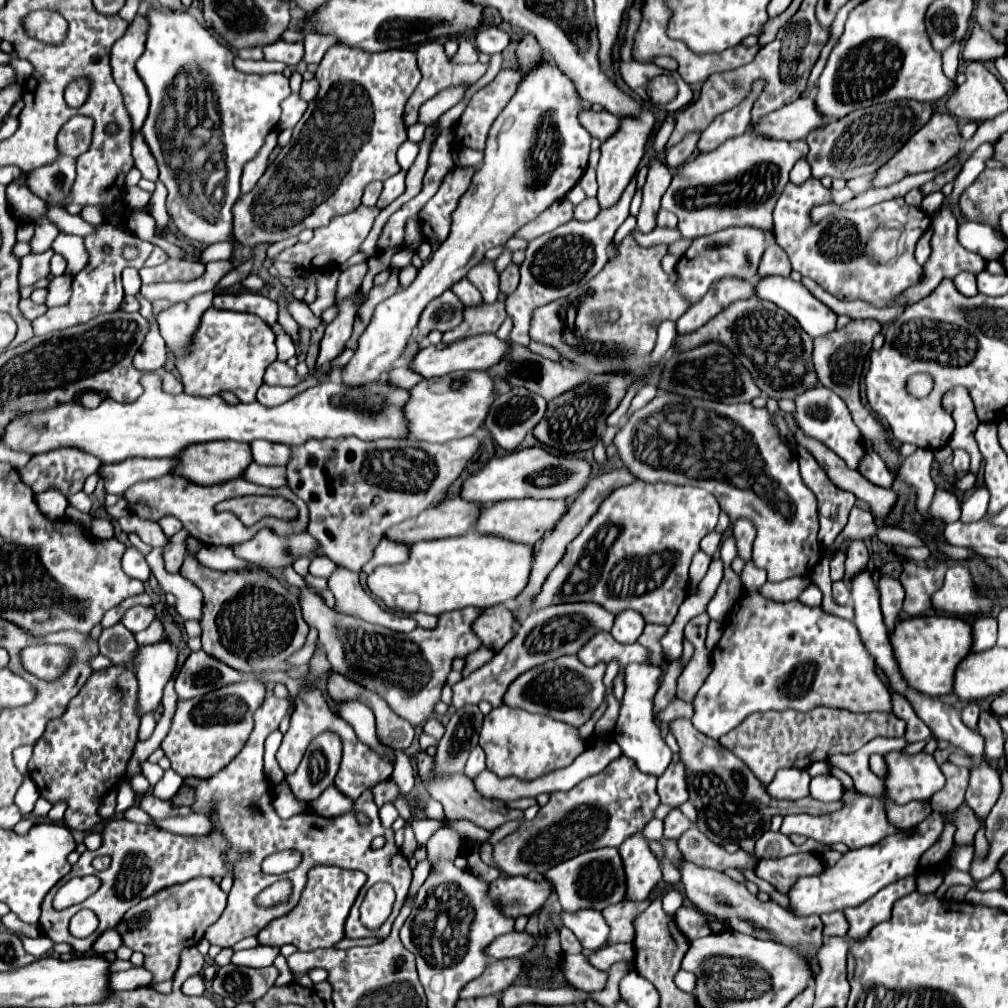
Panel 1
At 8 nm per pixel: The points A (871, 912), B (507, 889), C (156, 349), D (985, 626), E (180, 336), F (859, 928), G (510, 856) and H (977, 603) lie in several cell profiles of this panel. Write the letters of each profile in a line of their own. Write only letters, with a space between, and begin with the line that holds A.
A F
B
C
D
E
G
H

